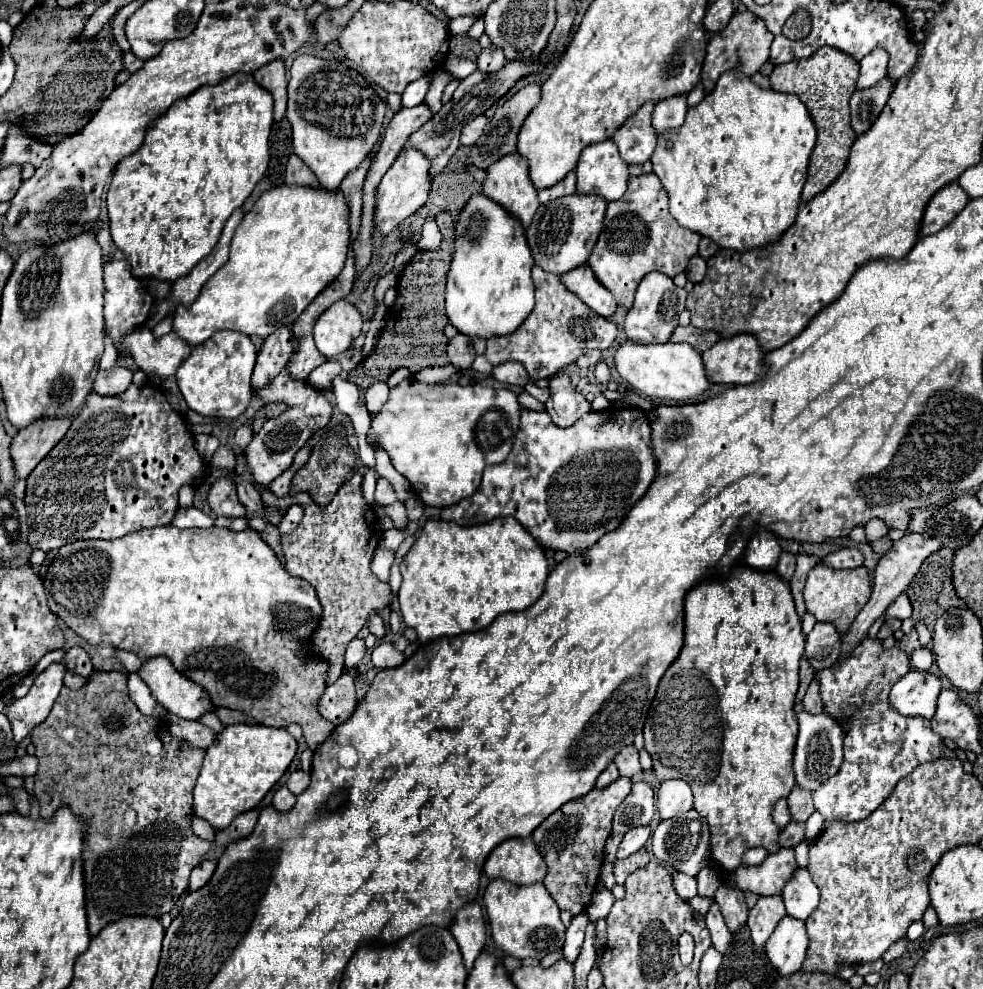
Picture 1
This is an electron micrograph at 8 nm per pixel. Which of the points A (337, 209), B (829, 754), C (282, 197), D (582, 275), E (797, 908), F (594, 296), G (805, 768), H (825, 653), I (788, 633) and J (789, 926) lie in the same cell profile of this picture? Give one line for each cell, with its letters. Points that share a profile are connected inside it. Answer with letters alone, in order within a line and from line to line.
A C
B G
D F
E
H
I
J

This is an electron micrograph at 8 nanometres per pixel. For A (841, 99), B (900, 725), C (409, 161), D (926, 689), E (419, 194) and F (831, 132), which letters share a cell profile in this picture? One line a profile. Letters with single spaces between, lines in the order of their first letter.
A F
B
C E
D

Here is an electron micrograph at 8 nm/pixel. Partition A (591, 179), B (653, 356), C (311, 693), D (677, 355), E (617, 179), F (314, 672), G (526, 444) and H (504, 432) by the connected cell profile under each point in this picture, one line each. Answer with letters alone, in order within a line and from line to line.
A E
B D
C F
G
H

